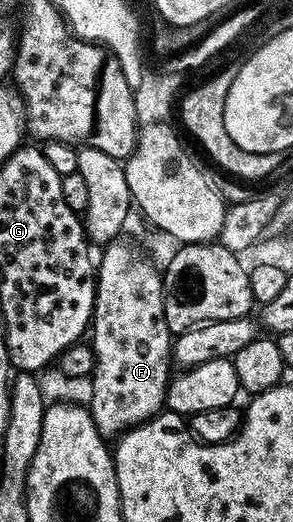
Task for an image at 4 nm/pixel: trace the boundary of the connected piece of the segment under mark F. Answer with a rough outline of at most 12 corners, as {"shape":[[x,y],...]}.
{"shape":[[98,259],[89,409],[107,440],[164,409],[163,274]]}

